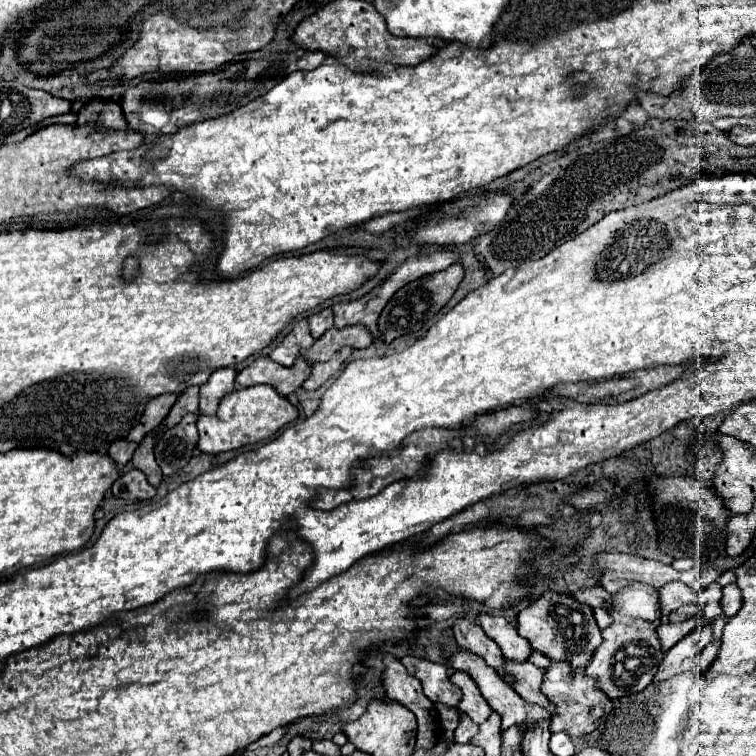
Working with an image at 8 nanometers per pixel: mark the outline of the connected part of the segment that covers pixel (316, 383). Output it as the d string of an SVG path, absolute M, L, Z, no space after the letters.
M340 349L338 353L334 353L334 355L330 357L330 361L326 361L326 363L314 363L314 365L312 365L312 373L308 375L308 379L304 381L302 387L304 387L306 391L318 389L324 381L328 381L334 373L340 371L340 367L342 367L342 363L348 359L350 351L352 351L352 349Z

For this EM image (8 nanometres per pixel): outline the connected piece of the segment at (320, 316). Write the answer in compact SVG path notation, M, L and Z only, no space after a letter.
M324 309L324 311L316 313L316 315L312 315L308 319L308 323L310 323L310 329L312 329L312 337L314 339L322 337L332 327L332 309Z

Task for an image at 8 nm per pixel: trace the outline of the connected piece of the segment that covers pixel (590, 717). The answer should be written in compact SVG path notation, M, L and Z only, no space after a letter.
M554 661L544 675L544 683L542 683L542 691L544 695L552 701L552 705L556 707L556 713L552 717L550 723L550 731L566 731L570 737L582 737L592 733L598 725L604 723L604 719L608 717L608 713L612 711L612 701L596 689L596 681L586 677L584 671L572 675L570 671L570 663L568 661Z

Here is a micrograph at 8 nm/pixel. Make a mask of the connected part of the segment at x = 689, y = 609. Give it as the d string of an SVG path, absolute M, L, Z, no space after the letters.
M688 603L688 605L682 605L682 607L678 607L678 609L676 609L674 613L670 613L668 617L670 617L670 621L678 623L678 621L684 621L684 619L688 619L688 617L694 617L694 615L700 615L700 611L698 611L698 607L696 607L696 605Z

